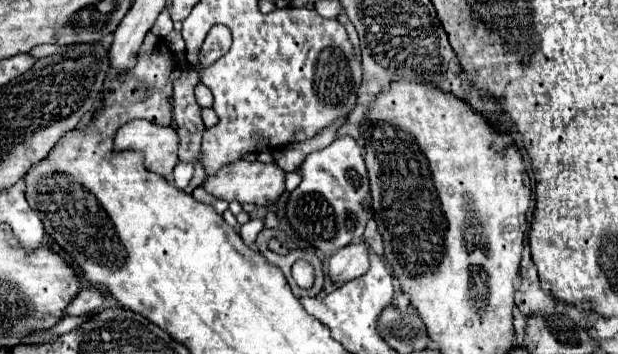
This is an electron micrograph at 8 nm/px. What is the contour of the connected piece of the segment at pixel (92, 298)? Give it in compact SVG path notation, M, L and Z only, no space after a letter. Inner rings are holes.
M88 287L82 289L64 309L64 317L80 317L80 315L88 315L94 311L102 309L102 301L104 301L104 293L98 287Z

